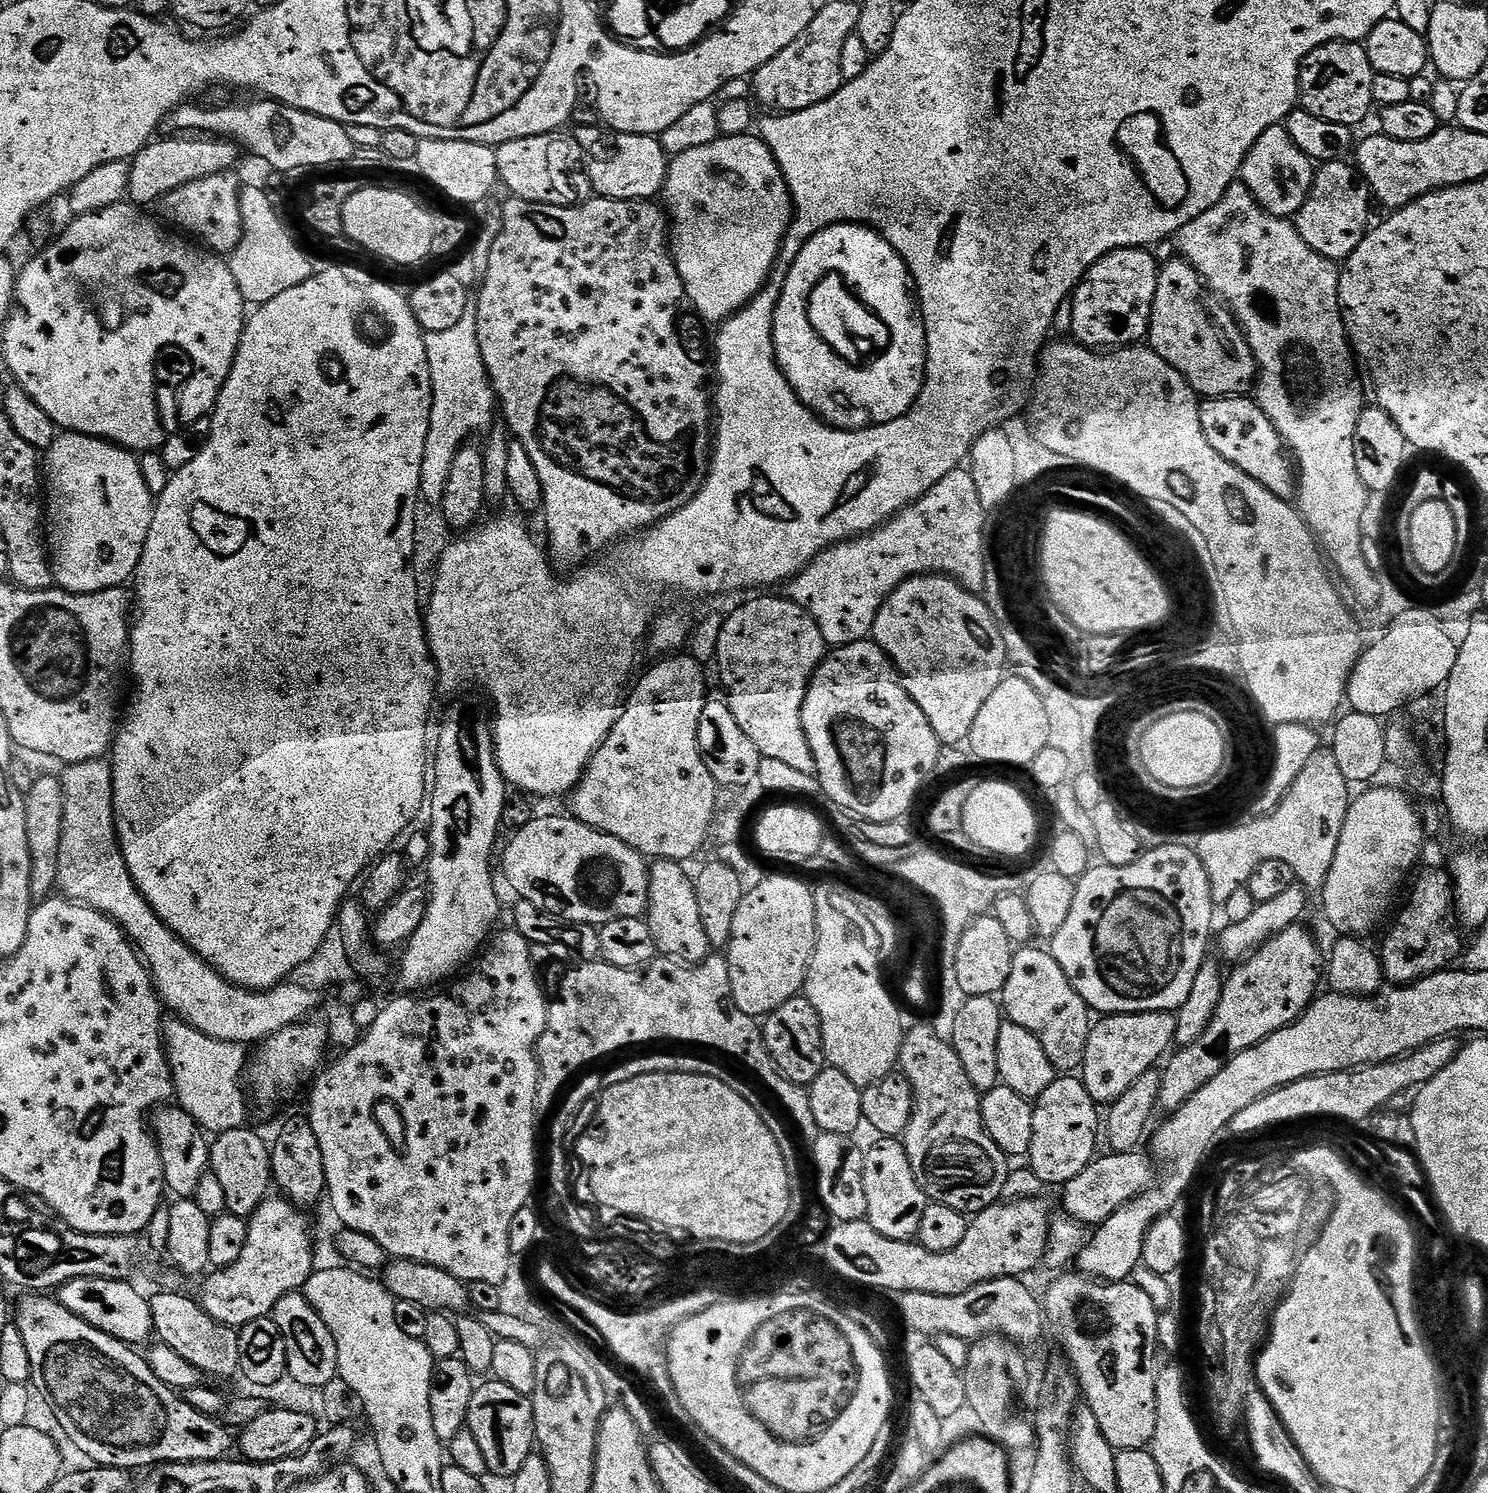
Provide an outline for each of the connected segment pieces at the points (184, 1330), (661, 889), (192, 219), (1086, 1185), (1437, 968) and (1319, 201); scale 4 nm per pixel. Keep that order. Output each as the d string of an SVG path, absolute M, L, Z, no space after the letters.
M160 1294L154 1298L151 1297L150 1303L152 1306L152 1330L158 1337L159 1343L170 1346L170 1350L174 1350L174 1354L178 1354L186 1362L190 1362L190 1366L205 1377L232 1375L235 1377L239 1373L240 1337L237 1329L214 1322L214 1318L210 1318L210 1314L203 1306L184 1298Z
M657 859L648 874L648 911L646 919L650 934L661 957L673 956L673 961L688 966L699 966L708 959L710 949L706 930L702 930L702 917L698 911L698 898L693 877L683 863Z
M231 171L215 172L213 176L203 176L183 184L163 197L162 204L168 207L177 229L199 238L211 251L217 254L230 254L238 246L244 231L240 221L240 194L242 184L232 177Z
M1143 1151L1118 1152L1101 1155L1067 1184L1068 1197L1064 1200L1064 1208L1069 1217L1081 1226L1099 1226L1105 1224L1120 1208L1124 1208L1132 1200L1137 1200L1143 1192L1154 1184L1154 1164Z
M1428 870L1416 884L1408 905L1400 912L1396 925L1384 940L1384 949L1378 955L1383 964L1383 973L1393 985L1407 986L1416 981L1443 972L1457 963L1461 955L1460 936L1448 925L1448 915L1454 912L1454 885L1449 873L1444 870Z
M1347 159L1329 160L1315 169L1308 200L1296 213L1294 223L1310 250L1330 261L1343 262L1350 254L1354 254L1358 242L1362 242L1364 233L1369 231L1368 211L1372 206L1373 194L1357 165Z

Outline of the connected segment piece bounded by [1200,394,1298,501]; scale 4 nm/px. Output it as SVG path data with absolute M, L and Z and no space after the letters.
M1244 394L1205 399L1200 405L1200 421L1206 442L1210 442L1210 446L1214 446L1214 450L1226 458L1226 462L1238 466L1238 470L1262 482L1262 486L1266 486L1266 490L1278 498L1291 501L1297 495L1298 472L1293 457L1280 437L1279 430L1269 422L1255 399Z

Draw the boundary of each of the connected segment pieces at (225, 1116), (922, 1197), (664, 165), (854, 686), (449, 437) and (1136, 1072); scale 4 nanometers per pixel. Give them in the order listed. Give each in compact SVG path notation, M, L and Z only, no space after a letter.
M172 1018L169 1021L169 1024L167 1021L163 1025L162 1041L168 1057L168 1069L172 1072L174 1096L177 1101L180 1099L178 1101L179 1107L208 1134L219 1134L245 1127L244 1115L247 1114L248 1108L244 1105L244 1092L240 1089L240 1075L243 1072L245 1075L246 1072L246 1060L244 1064L245 1045L226 1044L220 1040L210 1039L210 1037L203 1036L196 1028L191 1028L179 1018Z
M880 1143L884 1144L864 1152L862 1186L866 1190L866 1223L890 1240L915 1241L920 1234L922 1214L926 1214L930 1203L928 1195L918 1186L903 1143Z
M580 128L574 132L583 155L591 191L611 200L646 200L661 195L668 173L669 157L654 136L639 136L600 128Z
M871 638L839 645L825 655L808 683L802 726L814 754L819 791L869 824L889 824L907 817L920 787L929 782L942 747L930 718L922 714L922 706L909 694L896 665Z
M465 318L458 326L450 326L450 330L424 332L423 337L432 379L432 413L420 471L420 495L425 501L439 505L456 451L469 443L475 432L483 433L493 427L498 401L478 346L475 319Z
M1146 1012L1136 1016L1107 1016L1091 1027L1080 1074L1093 1101L1111 1106L1175 1043L1177 1020L1173 1013Z

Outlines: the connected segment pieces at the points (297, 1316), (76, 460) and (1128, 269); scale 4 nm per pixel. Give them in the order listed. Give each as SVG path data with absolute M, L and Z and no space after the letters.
M293 1294L279 1300L275 1310L270 1313L271 1319L276 1319L275 1327L278 1335L286 1346L287 1375L292 1376L296 1384L304 1388L324 1389L327 1383L338 1376L336 1363L338 1350L334 1342L334 1334L320 1320L320 1317L310 1306L310 1302L302 1294Z
M64 430L57 435L49 448L46 449L48 456L48 472L46 468L46 544L50 549L50 563L52 569L52 579L55 587L62 588L66 592L101 592L107 588L119 588L127 585L135 577L136 567L142 558L142 550L146 538L150 534L152 525L152 509L154 507L154 492L148 489L148 484L144 481L144 476L140 473L140 464L137 453L120 447L110 440L102 440L98 436L88 436L84 432L73 432Z
M1144 246L1116 248L1091 264L1076 285L1070 297L1072 332L1085 348L1115 350L1139 345L1147 337L1161 270L1148 252Z

